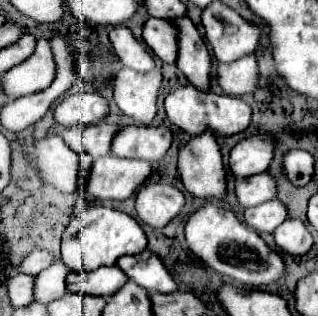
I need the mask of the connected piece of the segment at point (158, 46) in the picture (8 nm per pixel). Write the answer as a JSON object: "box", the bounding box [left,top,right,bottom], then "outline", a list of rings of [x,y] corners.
{"box":[143,18,179,64],"outline":[[[149,18],[143,28],[147,46],[167,64],[175,64],[179,50],[179,28],[171,20]]]}

